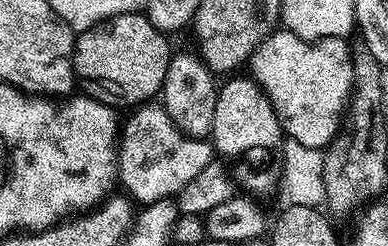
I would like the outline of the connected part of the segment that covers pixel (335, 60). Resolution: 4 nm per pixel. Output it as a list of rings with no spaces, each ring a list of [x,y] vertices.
[[[281,27],[264,37],[249,58],[248,72],[267,95],[286,138],[298,140],[306,147],[324,150],[337,136],[353,89],[349,43],[344,37],[304,41]]]

